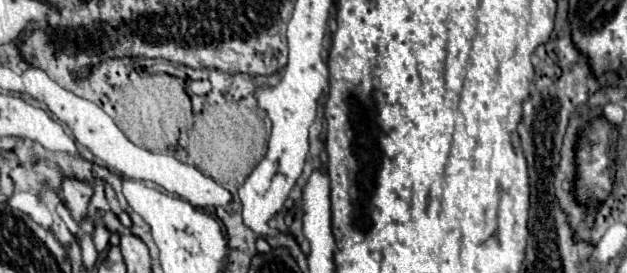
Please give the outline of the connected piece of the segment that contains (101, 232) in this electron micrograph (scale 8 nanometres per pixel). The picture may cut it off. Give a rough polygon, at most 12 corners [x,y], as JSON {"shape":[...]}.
{"shape":[[104,224],[94,228],[94,244],[98,252],[108,248],[108,228]]}

